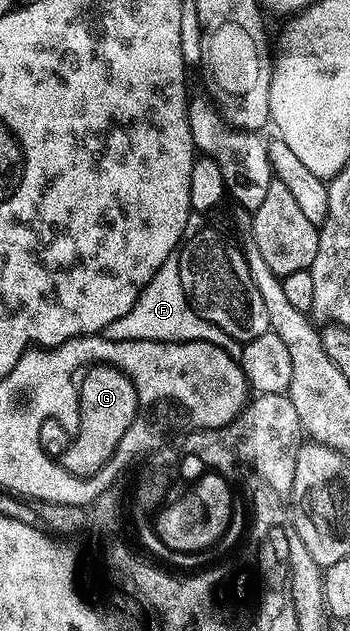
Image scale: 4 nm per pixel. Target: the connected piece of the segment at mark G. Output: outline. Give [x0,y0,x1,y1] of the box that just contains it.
[60,364,140,478]

